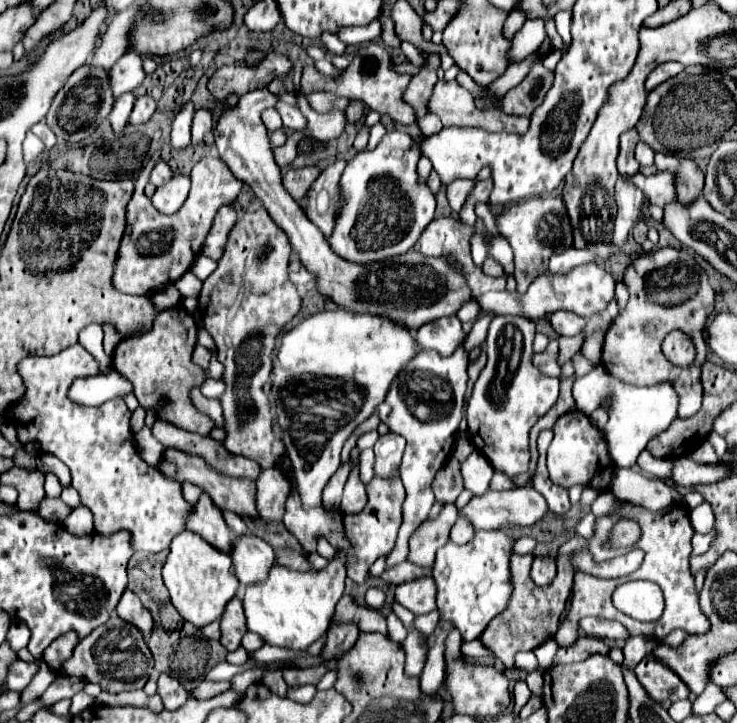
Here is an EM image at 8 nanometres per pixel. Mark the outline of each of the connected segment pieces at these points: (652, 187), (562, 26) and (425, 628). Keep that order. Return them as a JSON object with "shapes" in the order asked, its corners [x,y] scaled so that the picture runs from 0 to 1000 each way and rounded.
{"shapes":[[[[893,238],[890,243],[874,243],[874,241],[860,241],[852,252],[866,257],[871,268],[882,277],[887,285],[906,282],[906,277],[915,277],[915,260],[912,260],[915,238]]],[[[760,15],[750,24],[754,37],[757,37],[758,47],[763,47],[763,53],[768,61],[773,58],[771,54],[772,28],[776,28],[776,15]]],[[[586,844],[586,846],[578,849],[578,852],[567,852],[567,855],[564,855],[564,863],[573,866],[573,874],[578,874],[578,880],[583,880],[583,877],[589,874],[594,858],[597,858],[597,844]]]]}

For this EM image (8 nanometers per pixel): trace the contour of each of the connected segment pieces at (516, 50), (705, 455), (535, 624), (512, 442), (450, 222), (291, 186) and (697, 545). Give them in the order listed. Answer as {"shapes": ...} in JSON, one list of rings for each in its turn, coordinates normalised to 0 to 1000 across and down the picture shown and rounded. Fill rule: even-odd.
{"shapes":[[[[714,28],[711,36],[695,53],[695,64],[689,69],[689,89],[700,89],[727,72],[738,53],[738,28]]],[[[961,614],[947,617],[936,631],[939,631],[944,639],[950,639],[950,642],[969,642],[969,639],[974,636],[974,631],[972,631],[969,620],[966,620],[966,617],[961,617]]],[[[779,741],[779,744],[773,744],[771,750],[765,750],[757,758],[757,772],[760,775],[757,775],[754,799],[752,799],[749,808],[744,808],[738,813],[727,811],[719,802],[722,766],[711,766],[711,769],[697,766],[692,772],[692,794],[695,794],[692,833],[689,833],[687,844],[678,852],[673,852],[662,863],[662,869],[654,874],[654,880],[651,880],[651,888],[668,902],[670,910],[681,913],[687,918],[687,924],[695,924],[695,913],[697,913],[700,902],[706,902],[706,899],[725,899],[735,888],[741,888],[746,880],[754,877],[760,852],[765,849],[771,824],[776,819],[776,791],[779,791],[779,786],[784,786],[784,780],[809,780],[798,763],[790,763],[790,766],[773,772],[773,763],[782,763],[790,755],[795,755],[795,747],[787,744],[787,741]]],[[[670,437],[662,454],[662,501],[651,515],[643,539],[632,556],[635,600],[643,620],[662,633],[673,653],[697,661],[711,656],[719,642],[716,600],[757,550],[757,523],[738,520],[722,503],[725,445],[708,437]]],[[[592,302],[586,304],[586,310],[581,310],[581,315],[573,321],[570,332],[564,335],[562,346],[575,351],[575,354],[586,354],[586,357],[605,357],[611,365],[616,365],[624,379],[630,382],[632,393],[638,396],[640,407],[649,409],[649,407],[657,407],[662,401],[684,401],[687,398],[687,382],[681,385],[665,385],[665,382],[657,382],[657,376],[651,373],[651,368],[646,368],[640,362],[640,354],[638,354],[638,329],[643,324],[643,315],[640,313],[632,313],[616,302]]],[[[415,230],[415,232],[407,232],[407,235],[388,235],[385,241],[385,260],[388,266],[402,277],[407,279],[412,274],[412,266],[421,260],[421,254],[429,249],[429,243],[434,241],[434,232],[429,230]]],[[[966,733],[963,739],[958,739],[958,741],[953,741],[953,739],[942,739],[942,744],[939,744],[939,758],[942,758],[939,766],[944,766],[944,769],[955,766],[955,763],[961,761],[961,752],[963,752],[966,741],[969,741],[969,733]]]]}

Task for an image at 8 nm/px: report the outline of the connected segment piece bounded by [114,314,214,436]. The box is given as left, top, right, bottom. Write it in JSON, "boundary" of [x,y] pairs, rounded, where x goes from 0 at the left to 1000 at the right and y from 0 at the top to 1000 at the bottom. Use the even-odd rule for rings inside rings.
{"boundary":[[[214,434],[209,451],[195,465],[168,467],[155,484],[155,509],[182,531],[182,545],[190,562],[212,570],[212,581],[231,584],[242,592],[266,600],[282,600],[288,581],[271,573],[255,553],[255,539],[271,534],[280,523],[274,509],[261,503],[261,484],[266,476],[266,445],[258,434]]]}

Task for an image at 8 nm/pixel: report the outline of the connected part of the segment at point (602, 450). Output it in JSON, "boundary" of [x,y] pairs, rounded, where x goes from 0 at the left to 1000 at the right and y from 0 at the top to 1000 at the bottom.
{"boundary":[[[787,567],[771,570],[765,575],[760,575],[749,592],[752,606],[746,611],[744,620],[744,653],[746,653],[746,664],[752,669],[760,669],[765,675],[773,675],[779,669],[790,669],[790,672],[803,672],[811,675],[811,658],[822,656],[833,650],[833,642],[825,631],[825,620],[822,620],[822,609],[817,603],[814,595],[809,595],[801,584],[798,575],[792,575]]]}

